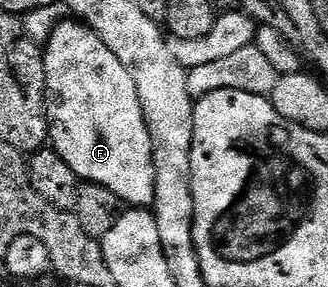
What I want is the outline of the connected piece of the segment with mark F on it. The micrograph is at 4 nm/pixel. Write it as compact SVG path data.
M67 19L52 31L52 39L44 46L46 72L46 114L50 120L49 144L76 171L83 182L91 181L108 187L118 200L130 207L150 207L156 191L156 171L152 159L152 139L136 95L136 83L128 75L128 67L108 51L104 39L77 19Z

